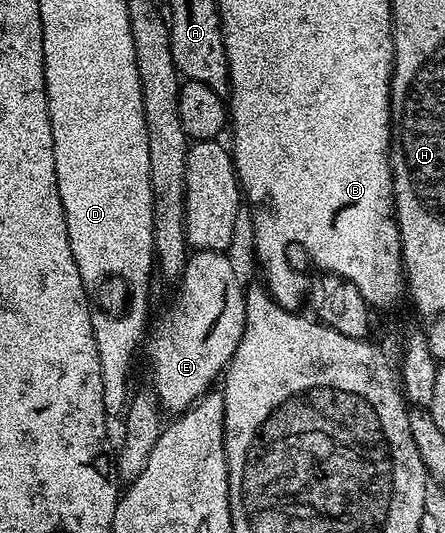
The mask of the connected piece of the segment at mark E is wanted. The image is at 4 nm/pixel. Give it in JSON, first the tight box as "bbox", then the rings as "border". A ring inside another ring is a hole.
{"bbox":[142,251,245,415],"border":[[[206,251],[193,252],[188,258],[184,273],[175,286],[176,298],[172,306],[156,321],[156,326],[149,328],[146,340],[142,345],[142,353],[148,356],[148,373],[152,376],[150,388],[156,393],[161,410],[169,414],[179,415],[189,409],[196,400],[217,384],[218,378],[232,362],[234,351],[244,334],[244,294],[245,286],[240,286],[240,277],[232,266],[227,252]]]}

